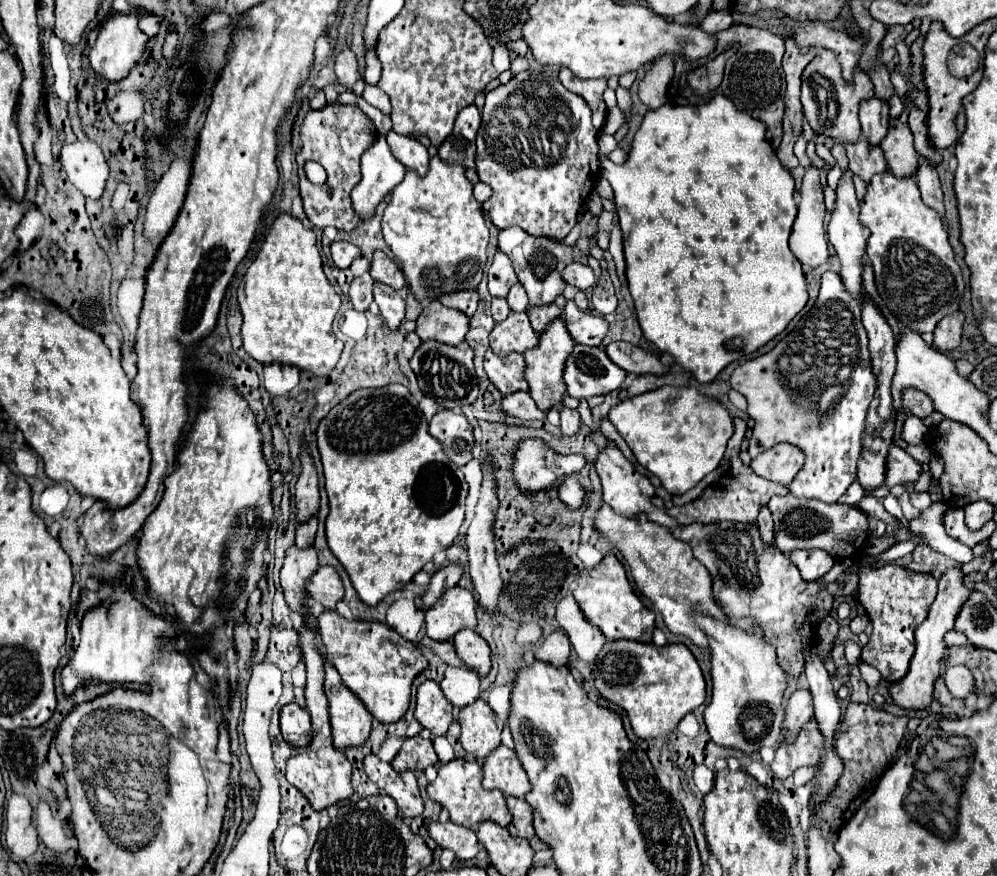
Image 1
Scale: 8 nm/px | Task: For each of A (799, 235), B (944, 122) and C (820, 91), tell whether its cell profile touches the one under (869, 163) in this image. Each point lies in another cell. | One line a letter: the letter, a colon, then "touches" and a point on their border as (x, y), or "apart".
A: apart
B: apart
C: touches (853, 142)

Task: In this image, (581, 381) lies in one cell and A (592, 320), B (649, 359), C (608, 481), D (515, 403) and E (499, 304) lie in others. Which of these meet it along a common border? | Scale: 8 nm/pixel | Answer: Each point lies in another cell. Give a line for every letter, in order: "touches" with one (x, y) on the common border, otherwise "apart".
A: touches (587, 345)
B: touches (613, 361)
C: apart
D: apart
E: apart

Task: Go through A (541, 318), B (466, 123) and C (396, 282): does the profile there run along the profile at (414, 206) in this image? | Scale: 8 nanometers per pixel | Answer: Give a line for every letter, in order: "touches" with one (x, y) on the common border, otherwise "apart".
A: apart
B: touches (450, 163)
C: touches (402, 273)

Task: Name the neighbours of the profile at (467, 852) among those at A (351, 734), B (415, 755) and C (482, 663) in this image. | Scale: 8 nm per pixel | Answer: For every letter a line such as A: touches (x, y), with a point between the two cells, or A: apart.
A: apart
B: apart
C: apart

